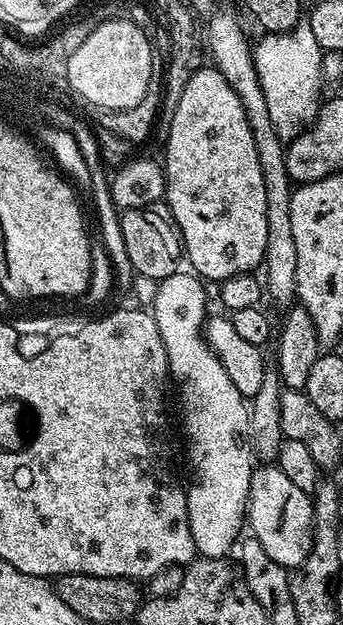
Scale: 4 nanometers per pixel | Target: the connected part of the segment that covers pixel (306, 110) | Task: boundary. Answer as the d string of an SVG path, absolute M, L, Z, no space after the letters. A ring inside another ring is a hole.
M302 20L292 30L287 30L281 34L263 35L264 39L260 43L255 43L252 49L252 59L256 68L256 75L262 86L263 95L266 98L266 108L269 109L270 122L274 130L278 133L281 141L289 142L298 135L303 134L308 126L315 121L319 113L320 84L324 82L323 78L323 58L325 51L321 50L318 40L314 40L312 23L308 20Z

